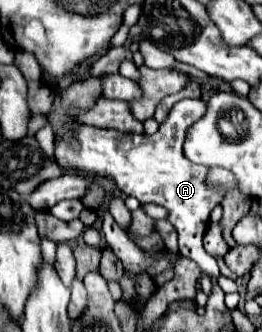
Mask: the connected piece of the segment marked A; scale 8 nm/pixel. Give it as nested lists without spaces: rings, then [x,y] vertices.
[[[180,100],[178,104],[174,104],[166,122],[159,127],[154,136],[122,134],[118,130],[104,130],[104,128],[96,128],[96,126],[76,124],[72,128],[76,130],[76,134],[80,138],[80,152],[76,154],[70,148],[68,140],[58,140],[56,158],[58,158],[60,166],[66,170],[78,168],[78,170],[86,170],[90,174],[110,176],[112,180],[116,180],[118,188],[126,196],[134,196],[142,204],[152,202],[152,204],[164,206],[170,212],[168,220],[178,230],[180,254],[186,258],[192,258],[210,276],[220,276],[214,256],[210,256],[202,246],[202,238],[208,228],[210,212],[216,206],[220,206],[224,194],[222,194],[222,190],[206,184],[210,168],[190,162],[182,152],[188,128],[194,122],[198,122],[198,118],[202,118],[204,114],[206,114],[204,100]]]

